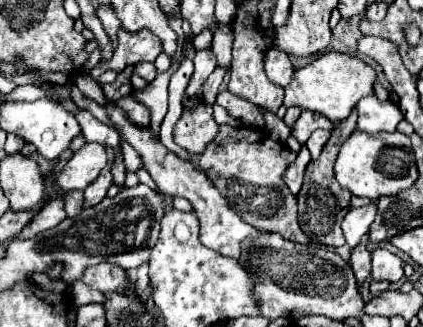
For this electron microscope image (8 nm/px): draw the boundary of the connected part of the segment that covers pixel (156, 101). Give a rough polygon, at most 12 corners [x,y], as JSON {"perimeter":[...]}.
{"perimeter":[[181,58],[167,73],[159,73],[133,97],[151,111],[151,133],[159,127],[167,113],[169,77]]}

